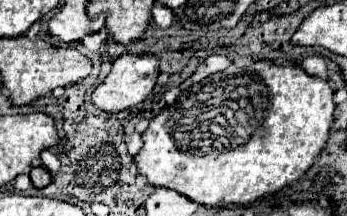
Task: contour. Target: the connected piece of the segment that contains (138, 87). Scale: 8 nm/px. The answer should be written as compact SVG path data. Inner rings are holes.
M122 54L114 60L110 74L106 80L92 92L92 104L104 112L120 112L134 104L140 104L148 98L158 78L158 60L154 56L138 56L138 54Z

